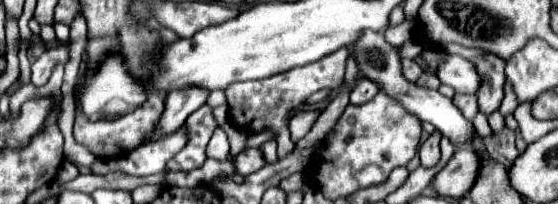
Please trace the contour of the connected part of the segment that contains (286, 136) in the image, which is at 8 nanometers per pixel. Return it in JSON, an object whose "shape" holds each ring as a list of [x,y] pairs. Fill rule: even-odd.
{"shape":[[[338,49],[326,57],[322,57],[320,61],[314,61],[310,65],[302,65],[302,67],[294,67],[288,69],[286,73],[278,73],[274,77],[268,79],[260,79],[260,81],[244,81],[244,83],[234,83],[226,89],[226,97],[228,97],[228,105],[230,105],[230,115],[236,123],[236,127],[240,131],[252,131],[252,133],[260,133],[260,125],[270,125],[274,131],[278,131],[278,159],[286,157],[292,149],[294,143],[290,139],[290,131],[288,131],[288,111],[302,105],[306,101],[306,97],[310,97],[312,93],[320,91],[320,89],[336,89],[342,85],[344,81],[344,67],[346,67],[346,59],[348,59],[350,51]]]}

